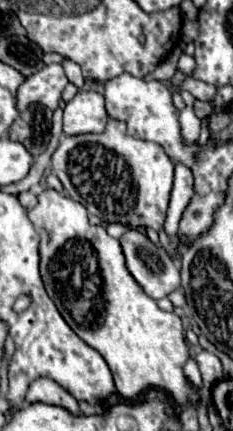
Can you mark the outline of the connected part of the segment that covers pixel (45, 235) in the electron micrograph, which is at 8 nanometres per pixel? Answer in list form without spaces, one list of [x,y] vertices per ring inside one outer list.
[[[45,188],[37,196],[37,206],[29,210],[29,220],[41,234],[39,242],[39,254],[41,254],[41,278],[45,284],[45,290],[49,298],[55,302],[57,310],[65,318],[65,322],[75,330],[75,334],[93,346],[109,364],[113,372],[113,380],[117,386],[117,392],[123,398],[135,398],[145,388],[157,386],[169,392],[169,396],[179,404],[185,406],[187,400],[197,402],[199,398],[209,404],[211,398],[205,392],[199,392],[187,384],[183,374],[183,364],[189,358],[187,346],[185,346],[185,332],[181,326],[181,320],[173,312],[163,312],[157,308],[155,300],[149,298],[139,284],[135,284],[133,276],[127,272],[123,252],[119,246],[119,240],[111,238],[103,226],[91,226],[87,222],[87,210],[71,200],[65,192],[57,192],[53,188]]]

